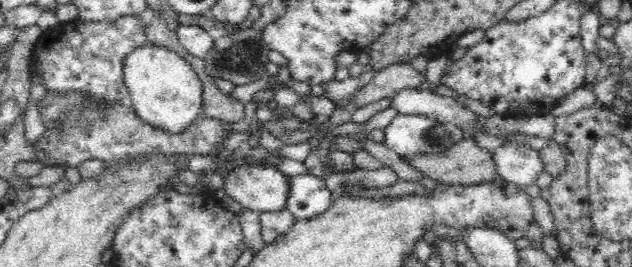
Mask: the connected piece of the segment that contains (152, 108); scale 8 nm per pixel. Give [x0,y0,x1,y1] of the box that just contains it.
[123,44,203,133]

